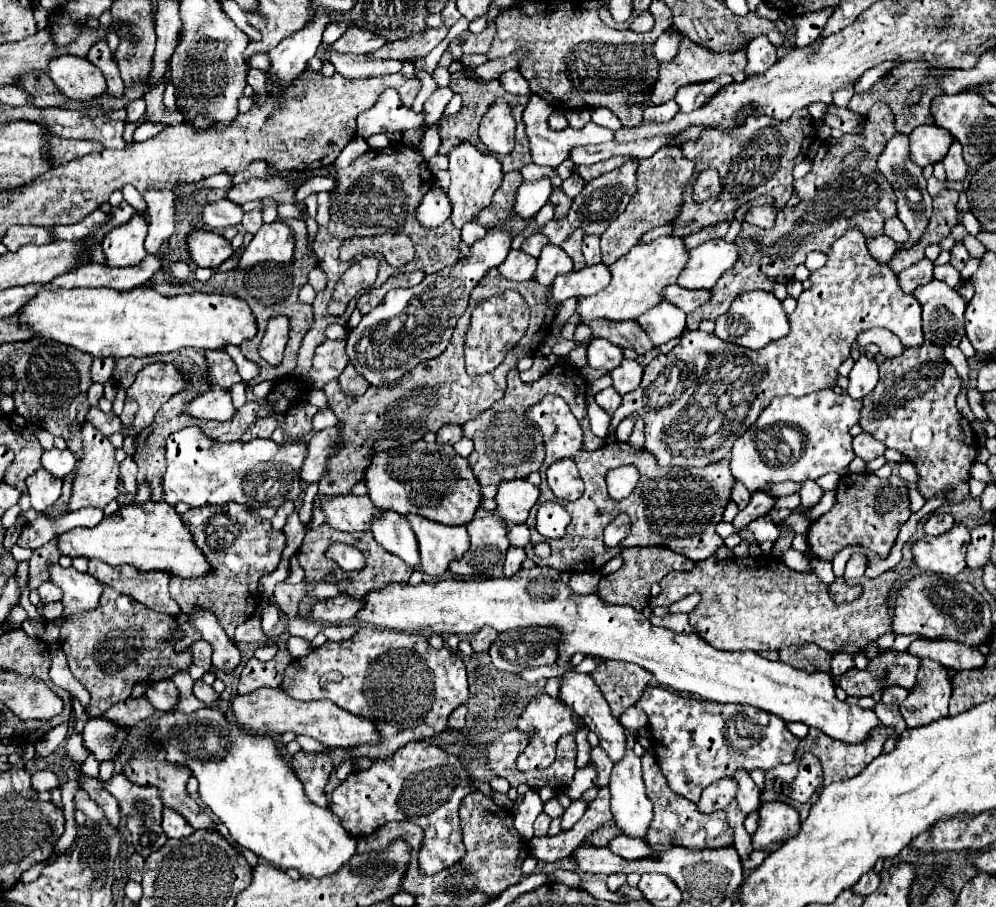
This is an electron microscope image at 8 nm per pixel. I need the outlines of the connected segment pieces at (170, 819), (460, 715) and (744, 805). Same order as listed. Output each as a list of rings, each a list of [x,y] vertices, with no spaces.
[[[164,808],[162,828],[168,838],[186,838],[194,832],[194,828],[184,820],[184,816],[180,816],[178,812],[174,812],[170,808]]]
[[[460,704],[460,706],[452,712],[452,716],[448,718],[448,726],[450,726],[452,730],[464,728],[464,724],[466,724],[466,714],[468,714],[468,708],[466,708],[464,704]]]
[[[738,770],[732,778],[736,778],[736,782],[738,782],[736,800],[738,800],[738,804],[740,804],[740,810],[742,810],[744,814],[750,814],[750,812],[754,812],[756,808],[760,808],[760,790],[758,790],[758,786],[754,784],[754,780],[750,778],[750,772]]]

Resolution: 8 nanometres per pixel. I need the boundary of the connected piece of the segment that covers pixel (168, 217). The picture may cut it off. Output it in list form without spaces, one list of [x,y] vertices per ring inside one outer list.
[[[148,190],[142,196],[148,204],[148,214],[150,214],[150,226],[144,248],[148,254],[156,254],[162,248],[162,244],[174,234],[176,196],[172,192],[162,192],[162,190]]]

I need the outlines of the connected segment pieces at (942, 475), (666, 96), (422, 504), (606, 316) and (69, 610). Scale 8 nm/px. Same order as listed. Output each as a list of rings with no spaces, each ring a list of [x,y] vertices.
[[[922,344],[918,348],[906,348],[902,356],[888,358],[884,364],[880,364],[880,380],[876,388],[862,400],[864,406],[860,410],[860,428],[868,434],[872,434],[876,440],[884,442],[888,448],[894,448],[902,452],[918,470],[918,490],[924,498],[932,498],[936,492],[946,490],[948,486],[954,486],[954,490],[948,492],[948,502],[956,504],[962,502],[968,494],[968,478],[970,478],[970,466],[974,464],[978,444],[976,436],[972,432],[970,422],[956,410],[956,396],[960,392],[960,378],[956,370],[944,360],[942,350],[938,346]]]
[[[682,36],[682,42],[678,46],[678,54],[676,54],[676,60],[668,66],[664,66],[660,70],[660,76],[654,84],[654,90],[650,94],[650,102],[652,104],[664,104],[668,100],[672,100],[676,96],[676,92],[682,88],[682,86],[688,86],[688,84],[700,84],[700,82],[708,82],[708,80],[714,80],[716,76],[720,74],[736,74],[736,72],[742,72],[746,66],[746,48],[744,50],[736,50],[732,54],[714,54],[710,50],[704,50],[702,46],[694,44],[690,38]]]
[[[424,440],[398,450],[378,452],[364,474],[372,502],[380,510],[394,510],[402,516],[418,514],[446,526],[470,524],[482,504],[480,484],[466,458],[458,456],[450,444],[428,444]]]
[[[662,236],[650,244],[634,246],[626,256],[622,256],[608,268],[612,274],[612,280],[600,294],[590,298],[578,298],[576,314],[580,316],[582,322],[636,320],[640,314],[648,312],[652,306],[662,302],[660,292],[668,284],[676,284],[678,274],[686,266],[686,262],[688,262],[688,250],[684,248],[682,238]]]
[[[60,564],[50,566],[50,582],[58,584],[64,592],[64,618],[96,608],[104,590],[104,584],[100,584],[100,580],[92,578],[90,574],[82,574],[72,566],[62,568]]]

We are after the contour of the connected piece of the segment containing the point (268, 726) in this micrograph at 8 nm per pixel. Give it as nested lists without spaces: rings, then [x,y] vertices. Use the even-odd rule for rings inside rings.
[[[260,688],[246,696],[236,696],[232,702],[232,714],[240,726],[254,734],[284,734],[296,732],[312,736],[330,748],[356,748],[362,744],[380,742],[380,732],[368,718],[350,714],[330,700],[320,702],[298,702],[284,694],[280,688]]]

